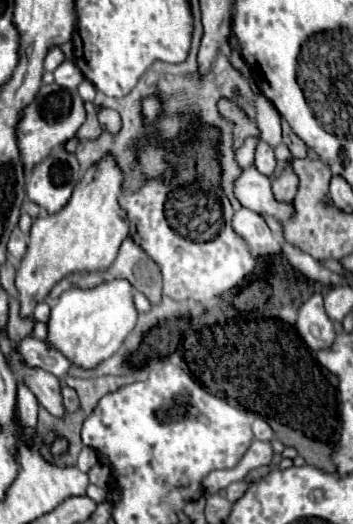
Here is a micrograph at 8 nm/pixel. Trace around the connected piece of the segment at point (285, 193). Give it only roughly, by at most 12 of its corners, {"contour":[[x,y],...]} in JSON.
{"contour":[[288,161],[272,181],[272,191],[280,201],[292,201],[298,175]]}

